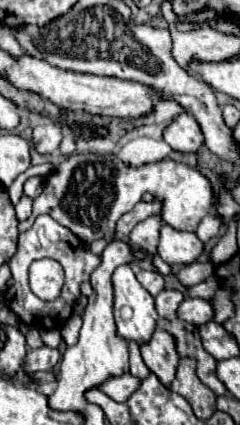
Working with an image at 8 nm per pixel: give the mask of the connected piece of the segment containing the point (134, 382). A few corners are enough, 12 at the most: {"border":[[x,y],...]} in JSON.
{"border":[[131,374],[111,378],[99,388],[115,402],[125,402],[141,386]]}

